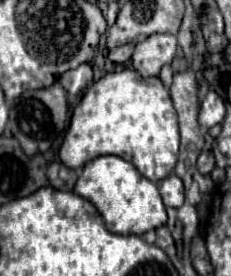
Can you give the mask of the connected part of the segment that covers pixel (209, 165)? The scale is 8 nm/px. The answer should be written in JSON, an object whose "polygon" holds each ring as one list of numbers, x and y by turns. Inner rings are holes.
{"polygon":[[203,150,203,152,199,154,199,160,197,160,197,168,199,168,199,172,207,174,207,172,213,170,213,166,215,166,213,152,211,152,211,150]]}

